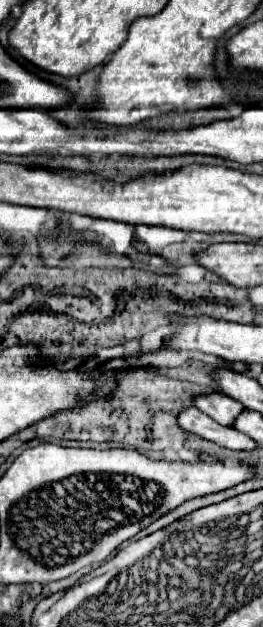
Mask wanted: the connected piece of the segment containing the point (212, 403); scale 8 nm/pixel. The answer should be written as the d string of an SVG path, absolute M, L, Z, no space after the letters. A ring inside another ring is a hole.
M208 394L196 398L196 408L214 418L218 424L232 428L244 406L224 394Z

